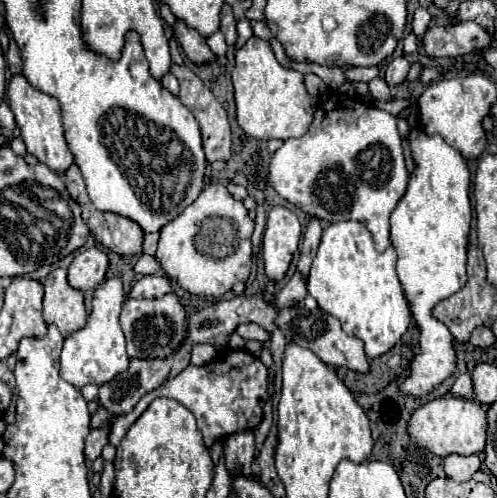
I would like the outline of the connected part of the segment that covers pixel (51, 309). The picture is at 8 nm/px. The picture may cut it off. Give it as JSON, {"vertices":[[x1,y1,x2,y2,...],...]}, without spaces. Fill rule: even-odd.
{"vertices":[[63,268,53,270,45,280,43,298,43,318,47,324,55,324,63,336,83,328,87,322,83,292,75,290,67,282,67,272]]}

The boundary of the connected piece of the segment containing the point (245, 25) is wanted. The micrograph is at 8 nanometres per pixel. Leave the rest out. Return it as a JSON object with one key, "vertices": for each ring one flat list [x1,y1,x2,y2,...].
{"vertices":[[239,20,239,22,237,22,237,44,235,44,235,46,245,44,251,36,253,36,253,30,251,30,249,20]]}

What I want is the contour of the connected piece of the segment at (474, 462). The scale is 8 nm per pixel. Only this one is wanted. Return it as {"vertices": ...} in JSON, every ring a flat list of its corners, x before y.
{"vertices":[[451,454,445,458,443,462,443,468,445,468,445,474,455,480,455,482,465,482,469,480,481,466,481,460,477,454,471,454,471,456,459,456,459,454]]}

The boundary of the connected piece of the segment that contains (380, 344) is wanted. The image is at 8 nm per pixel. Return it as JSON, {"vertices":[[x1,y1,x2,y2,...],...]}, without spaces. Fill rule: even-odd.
{"vertices":[[335,222,323,230,323,238,307,278,309,294,317,300,319,308,335,316,349,336,363,340,365,354,369,358,389,352,407,332,411,322,411,312,395,272,395,262,395,248,389,246,383,254,379,254,369,230,361,222]]}

